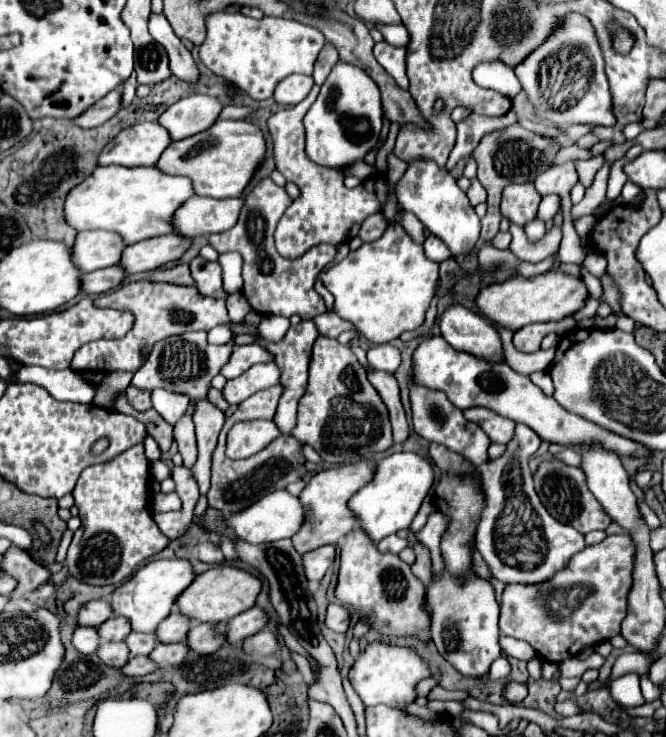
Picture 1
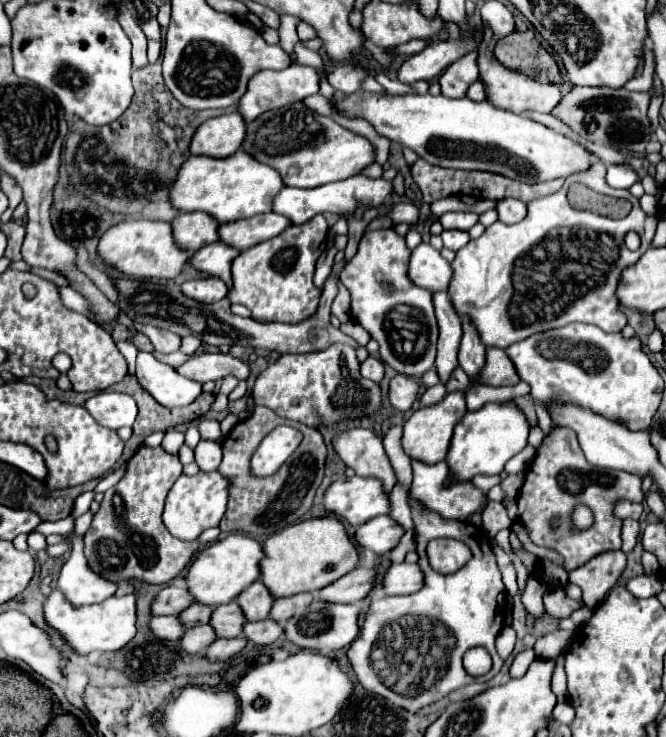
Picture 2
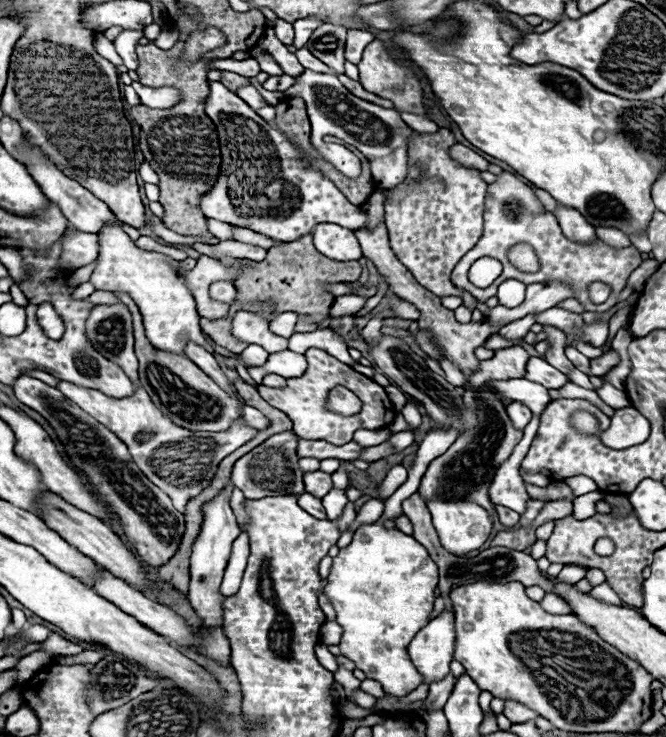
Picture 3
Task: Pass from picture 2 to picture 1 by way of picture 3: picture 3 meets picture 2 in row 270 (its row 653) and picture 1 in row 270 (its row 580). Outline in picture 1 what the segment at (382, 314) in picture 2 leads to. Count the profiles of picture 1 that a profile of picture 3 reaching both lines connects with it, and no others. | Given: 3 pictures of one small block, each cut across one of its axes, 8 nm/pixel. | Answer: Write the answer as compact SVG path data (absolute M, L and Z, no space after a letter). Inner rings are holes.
M388 228L384 236L376 242L363 243L356 251L338 264L329 267L325 274L320 276L322 284L334 296L334 310L344 320L352 322L354 328L364 336L368 342L384 344L398 338L402 332L418 330L424 324L426 310L434 298L434 288L438 280L438 262L426 258L422 244L416 244L404 228Z

